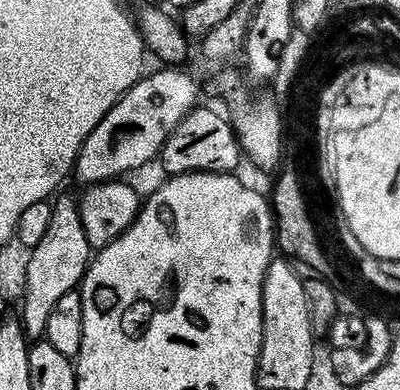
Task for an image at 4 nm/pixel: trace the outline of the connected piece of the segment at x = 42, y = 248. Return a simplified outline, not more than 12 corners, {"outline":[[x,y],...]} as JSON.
{"outline":[[75,196],[51,202],[31,246],[20,317],[25,337],[73,292],[94,250]]}

